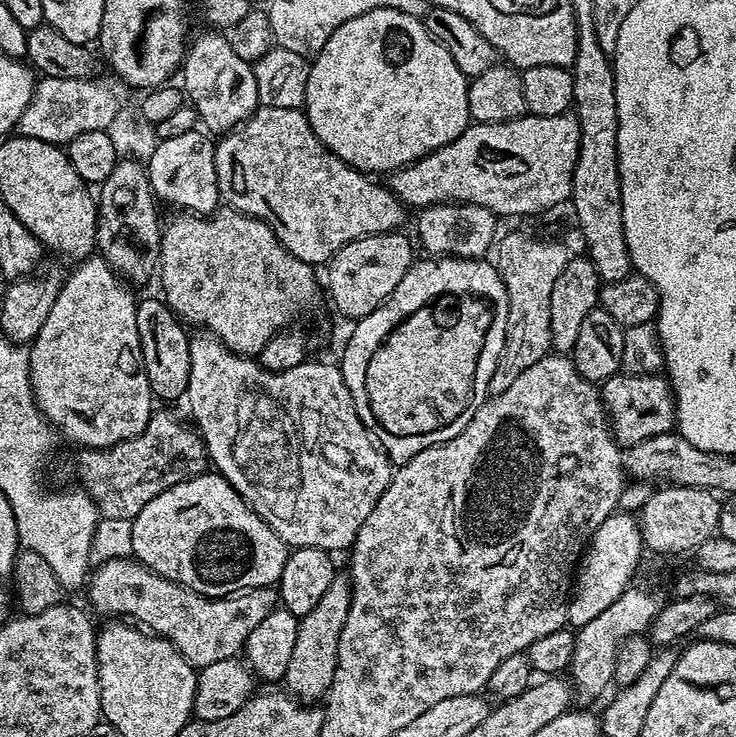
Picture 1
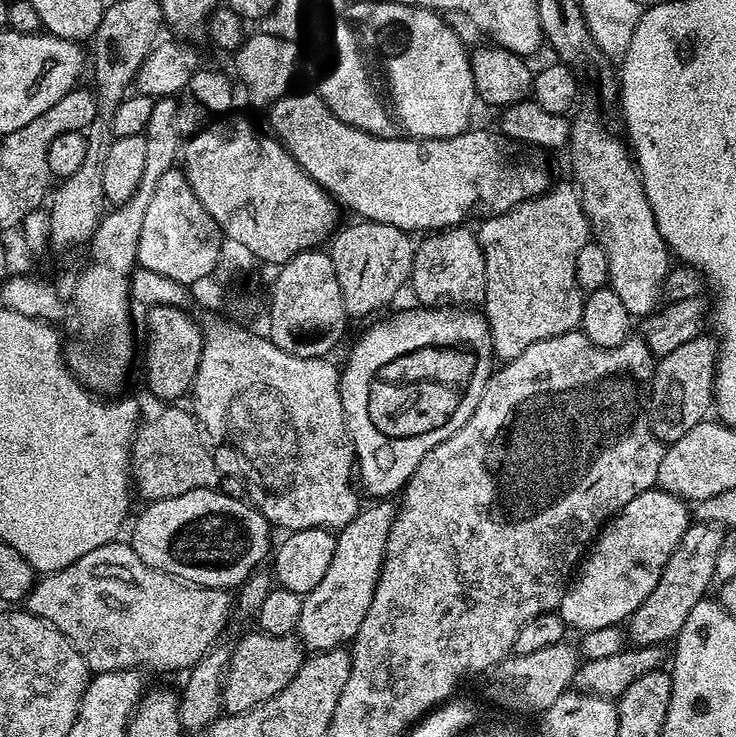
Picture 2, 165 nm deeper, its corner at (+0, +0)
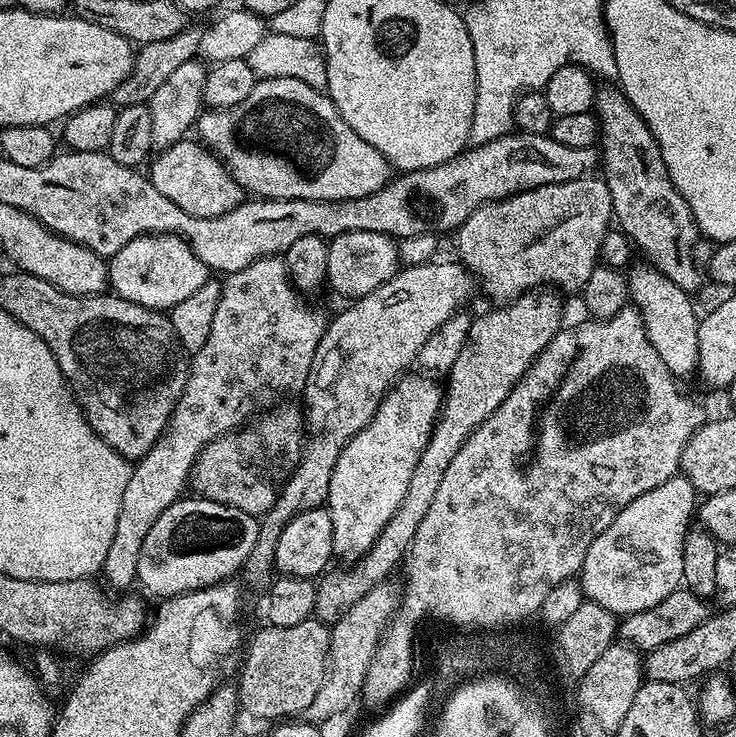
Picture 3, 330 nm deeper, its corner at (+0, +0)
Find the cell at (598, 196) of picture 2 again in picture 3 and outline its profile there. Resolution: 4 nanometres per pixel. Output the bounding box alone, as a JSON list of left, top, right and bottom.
[627,262,700,378]

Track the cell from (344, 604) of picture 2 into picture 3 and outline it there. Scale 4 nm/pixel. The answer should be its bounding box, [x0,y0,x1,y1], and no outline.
[315,290,564,622]

